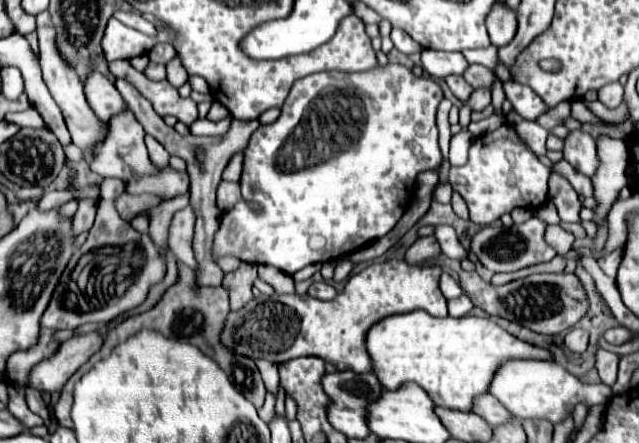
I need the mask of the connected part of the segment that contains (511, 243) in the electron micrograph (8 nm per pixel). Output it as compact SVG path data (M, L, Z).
M530 217L528 221L512 227L504 225L486 225L478 233L470 237L470 253L478 257L478 261L490 269L492 273L502 273L502 271L518 271L530 265L538 265L544 261L550 261L556 251L544 241L546 233L546 223L540 221L538 217Z

